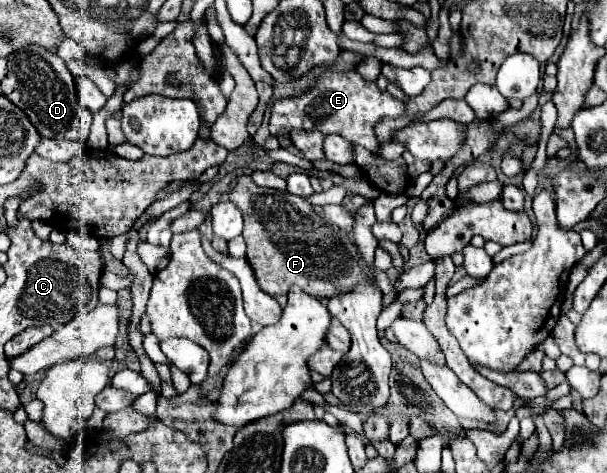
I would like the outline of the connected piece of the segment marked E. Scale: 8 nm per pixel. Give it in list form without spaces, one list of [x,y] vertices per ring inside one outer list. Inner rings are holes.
[[[325,71],[319,83],[301,97],[279,99],[271,109],[269,133],[279,139],[281,135],[291,137],[291,131],[321,131],[323,135],[335,133],[353,145],[363,145],[371,153],[377,153],[377,139],[373,125],[379,117],[399,117],[405,113],[405,103],[391,97],[387,91],[379,91],[375,83],[365,83],[359,73],[329,73]]]

